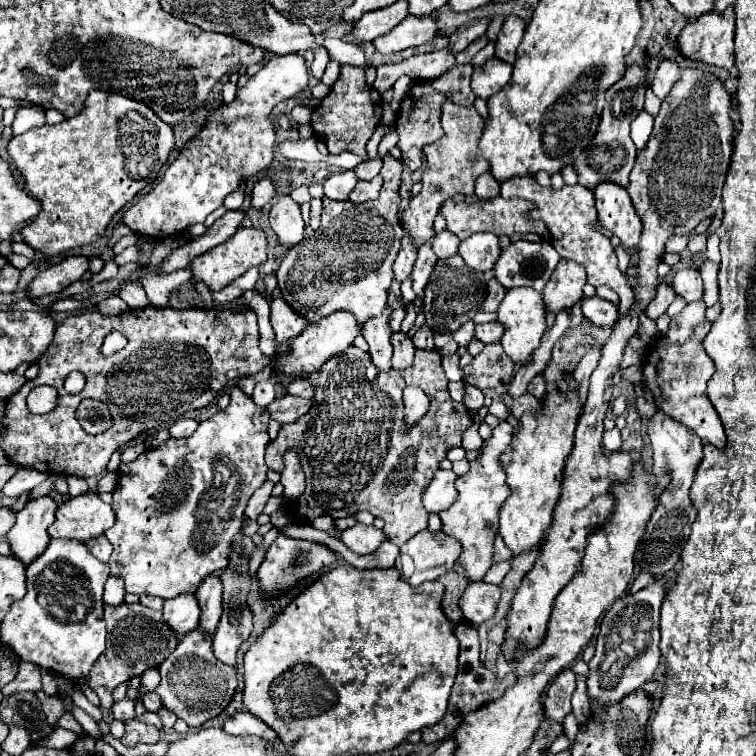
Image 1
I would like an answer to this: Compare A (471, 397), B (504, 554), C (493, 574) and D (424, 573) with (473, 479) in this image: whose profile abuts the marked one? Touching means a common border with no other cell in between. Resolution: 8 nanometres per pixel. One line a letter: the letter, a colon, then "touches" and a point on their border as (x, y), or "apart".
A: apart
B: touches (493, 547)
C: touches (487, 571)
D: touches (454, 539)

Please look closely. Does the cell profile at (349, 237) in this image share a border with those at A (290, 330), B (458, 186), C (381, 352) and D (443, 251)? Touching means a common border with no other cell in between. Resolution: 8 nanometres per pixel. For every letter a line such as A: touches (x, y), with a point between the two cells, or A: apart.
A: touches (292, 309)
B: touches (401, 222)
C: touches (371, 319)
D: apart

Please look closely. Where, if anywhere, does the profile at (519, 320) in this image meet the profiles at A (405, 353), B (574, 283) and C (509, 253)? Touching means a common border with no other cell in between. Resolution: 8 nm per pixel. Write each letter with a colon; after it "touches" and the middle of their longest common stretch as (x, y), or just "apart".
A: apart
B: touches (543, 303)
C: touches (525, 287)

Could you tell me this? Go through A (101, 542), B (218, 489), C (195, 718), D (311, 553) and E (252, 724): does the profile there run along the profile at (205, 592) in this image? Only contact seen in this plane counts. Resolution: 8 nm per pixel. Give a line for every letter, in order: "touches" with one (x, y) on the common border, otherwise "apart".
A: apart
B: touches (201, 582)
C: touches (205, 632)
D: apart
E: apart

